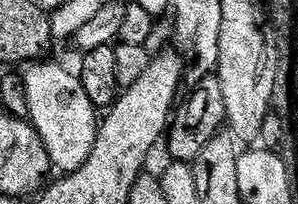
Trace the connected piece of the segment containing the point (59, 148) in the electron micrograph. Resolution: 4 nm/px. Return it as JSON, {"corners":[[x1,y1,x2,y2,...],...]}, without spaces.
{"corners":[[34,61,23,70,28,121,39,132,43,148,47,148,50,167,54,171,61,170,57,172,62,175,74,174,87,164,87,156,91,156,91,148,95,148,99,110,91,104,87,92,83,92,83,84,74,71,72,74,57,62,45,61]]}

